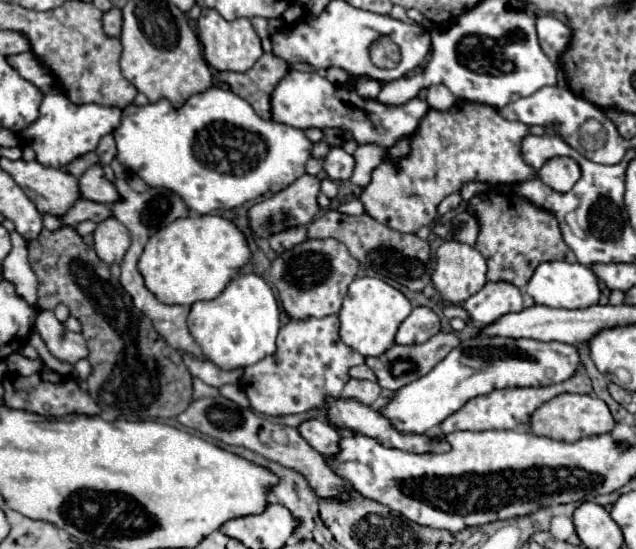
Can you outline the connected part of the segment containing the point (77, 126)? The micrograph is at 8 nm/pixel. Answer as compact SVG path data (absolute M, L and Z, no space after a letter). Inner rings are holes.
M48 93L40 105L38 119L20 133L20 143L30 143L40 165L64 169L68 163L72 163L72 159L94 151L104 135L120 127L120 115L122 111L118 107L74 105L62 93Z

